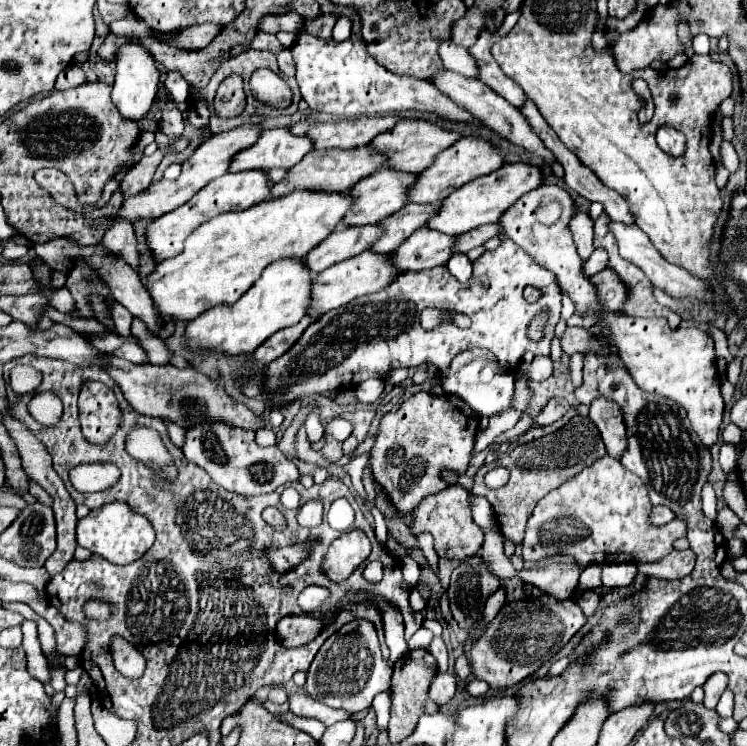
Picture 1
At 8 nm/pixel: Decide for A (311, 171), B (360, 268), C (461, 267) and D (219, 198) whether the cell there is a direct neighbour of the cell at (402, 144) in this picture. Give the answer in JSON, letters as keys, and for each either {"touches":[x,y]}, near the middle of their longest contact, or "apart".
{"A":{"touches":[379,153]},"B":"apart","C":"apart","D":"apart"}

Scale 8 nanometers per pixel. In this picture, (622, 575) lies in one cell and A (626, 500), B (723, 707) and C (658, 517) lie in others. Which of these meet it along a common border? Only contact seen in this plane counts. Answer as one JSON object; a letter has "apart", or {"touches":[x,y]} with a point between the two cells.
{"A":{"touches":[617,562]},"B":"apart","C":"apart"}

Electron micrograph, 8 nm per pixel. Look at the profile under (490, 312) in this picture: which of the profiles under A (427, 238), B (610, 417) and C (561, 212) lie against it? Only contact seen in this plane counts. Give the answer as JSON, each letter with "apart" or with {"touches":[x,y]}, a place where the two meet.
{"A":{"touches":[422,269]},"B":"apart","C":{"touches":[532,259]}}

